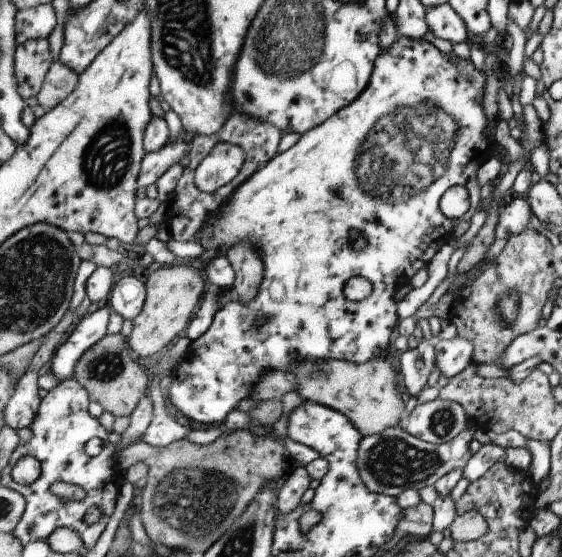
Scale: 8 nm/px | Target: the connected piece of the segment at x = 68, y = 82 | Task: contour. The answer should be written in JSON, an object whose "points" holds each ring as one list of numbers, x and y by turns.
{"points":[[58,60,48,71,47,80,37,96,38,103,45,109,53,109,70,96,79,83,79,75,73,68]]}

